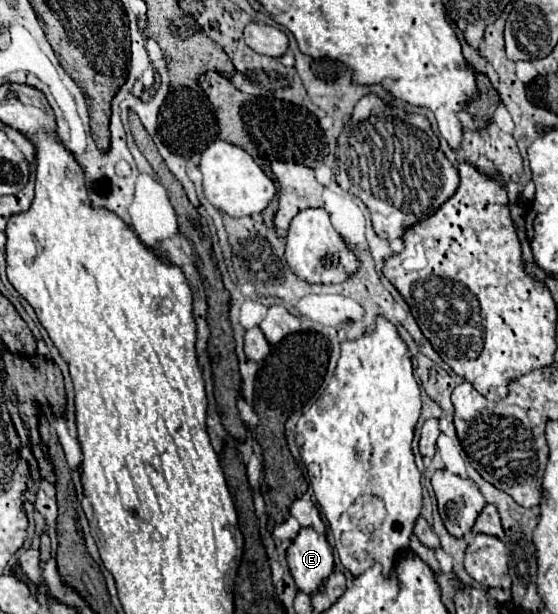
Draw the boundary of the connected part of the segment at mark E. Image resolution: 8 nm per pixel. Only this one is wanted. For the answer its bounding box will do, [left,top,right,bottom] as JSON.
[287,527,333,595]

